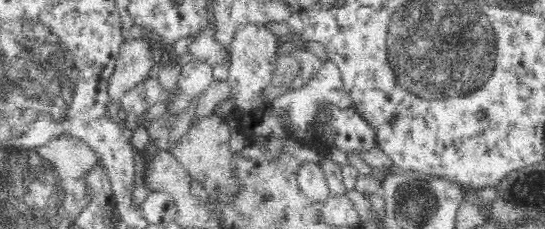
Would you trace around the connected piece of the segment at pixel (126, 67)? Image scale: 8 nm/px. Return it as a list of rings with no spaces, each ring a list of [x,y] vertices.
[[[126,37],[108,80],[108,98],[119,103],[134,86],[148,78],[155,68],[150,44],[144,38]]]

